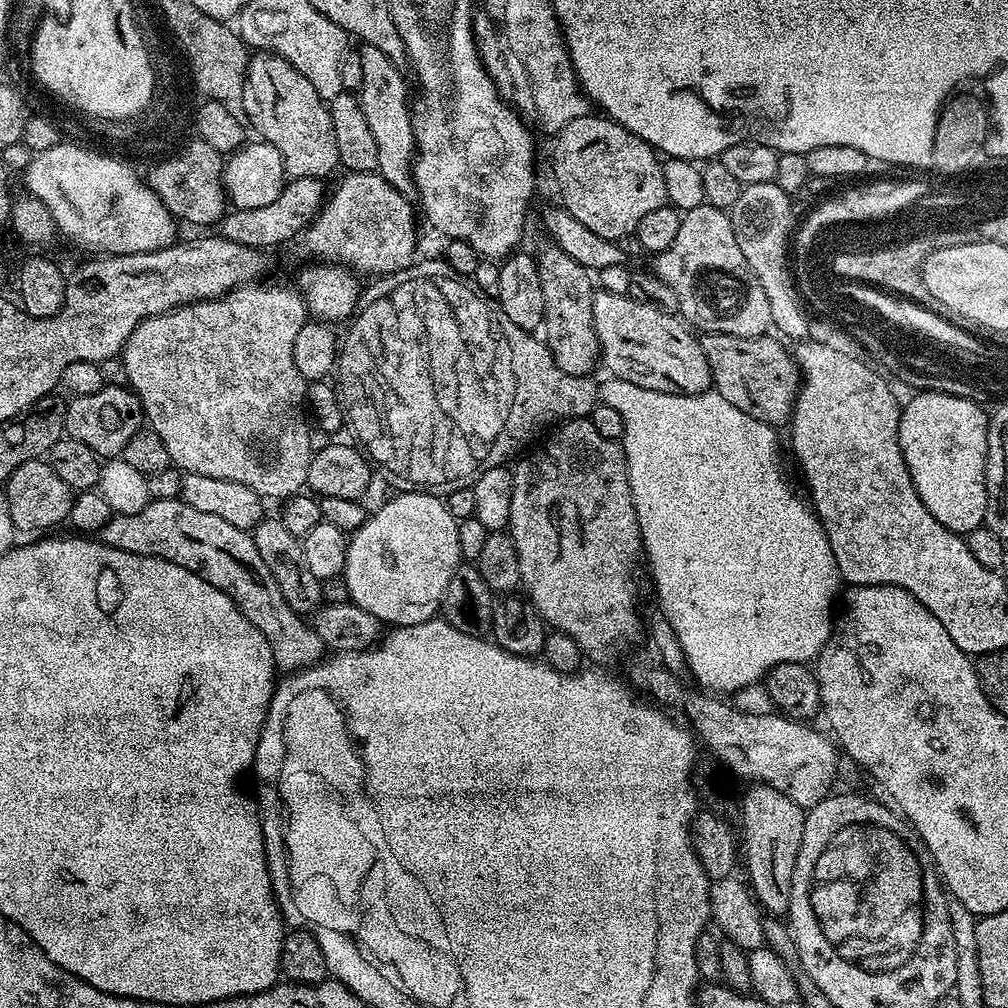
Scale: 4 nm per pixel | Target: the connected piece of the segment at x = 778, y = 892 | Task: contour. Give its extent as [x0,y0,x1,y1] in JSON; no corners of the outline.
[739,783,805,918]

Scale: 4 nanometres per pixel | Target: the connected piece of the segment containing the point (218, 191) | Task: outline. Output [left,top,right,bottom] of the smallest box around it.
[146,138,226,224]

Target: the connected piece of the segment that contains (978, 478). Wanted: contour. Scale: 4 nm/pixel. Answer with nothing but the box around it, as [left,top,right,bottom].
[898,390,988,534]

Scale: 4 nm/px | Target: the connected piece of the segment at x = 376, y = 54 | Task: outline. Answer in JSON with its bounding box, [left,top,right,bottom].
[358,42,416,194]

